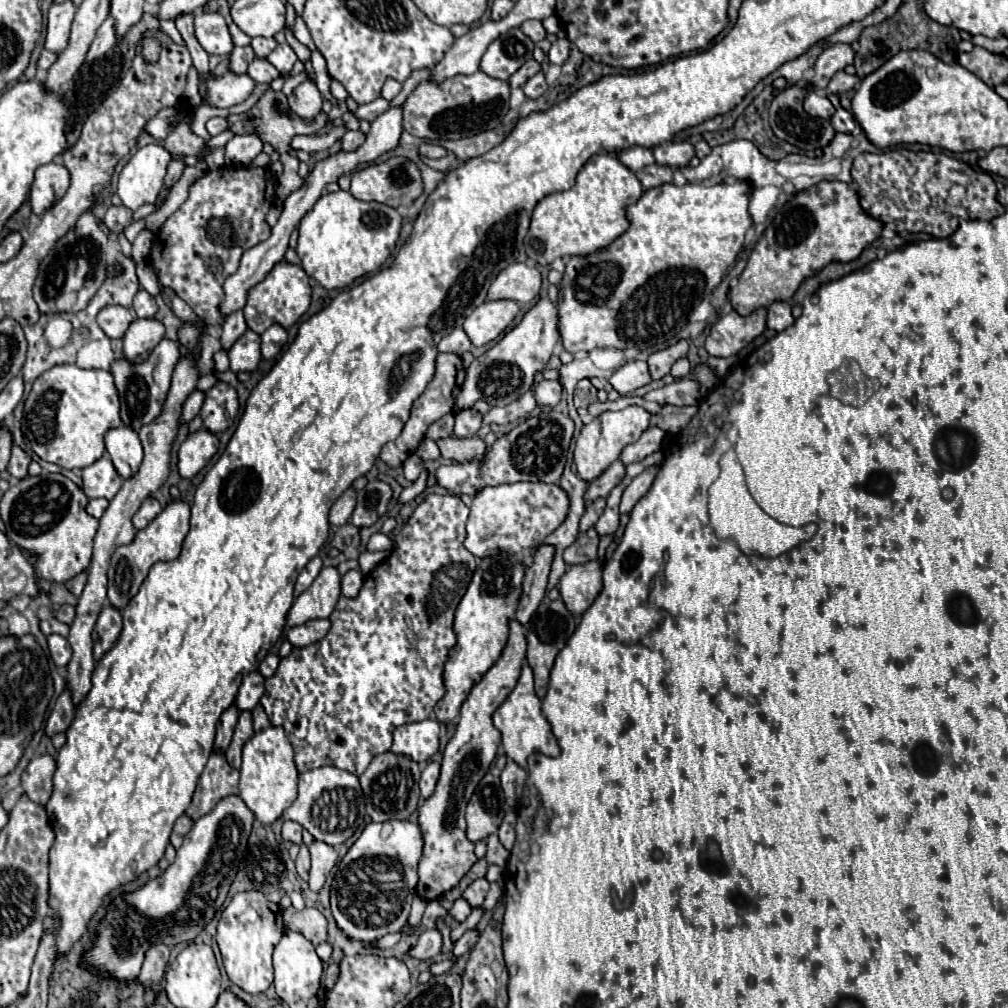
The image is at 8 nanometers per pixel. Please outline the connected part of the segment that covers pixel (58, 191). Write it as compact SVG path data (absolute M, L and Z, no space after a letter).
M59 162L43 164L35 170L35 180L29 190L29 200L35 214L43 214L51 208L69 188L69 172Z

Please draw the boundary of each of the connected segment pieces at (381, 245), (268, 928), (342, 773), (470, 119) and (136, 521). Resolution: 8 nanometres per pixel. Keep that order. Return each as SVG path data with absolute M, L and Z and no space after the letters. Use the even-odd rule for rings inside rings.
M343 190L329 192L303 216L295 250L301 258L303 270L323 288L345 288L353 280L375 272L391 256L399 240L401 222L401 214L391 206L381 202L363 202Z
M249 890L249 892L235 894L229 906L221 912L217 924L217 936L215 936L221 950L223 968L229 980L249 994L265 992L273 984L271 954L275 944L281 940L283 932L285 928L283 928L281 910L279 906L271 904L263 892Z
M321 766L299 774L299 796L291 808L283 812L285 820L299 822L305 830L313 834L315 840L327 842L331 846L343 844L355 830L363 824L365 804L359 778L347 770L335 766Z
M477 70L471 76L453 76L435 84L423 80L403 102L403 128L419 138L459 140L463 136L493 130L509 112L509 84Z
M147 498L143 504L141 504L141 508L137 510L137 514L133 516L133 526L137 528L137 530L141 530L141 528L145 528L159 512L161 512L163 508L161 508L161 504L155 500L155 498Z

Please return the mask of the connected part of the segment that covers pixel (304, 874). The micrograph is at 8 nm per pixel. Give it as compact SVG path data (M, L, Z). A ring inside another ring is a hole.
M301 842L299 844L299 856L297 856L297 872L299 872L299 876L303 880L309 878L309 866L311 866L311 862L309 862L309 848Z

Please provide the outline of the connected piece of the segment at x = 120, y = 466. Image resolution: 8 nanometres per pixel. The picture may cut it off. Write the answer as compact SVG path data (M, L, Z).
M131 426L107 430L105 446L121 478L129 478L133 476L133 472L137 472L137 464L141 464L143 460L143 448L139 434Z

